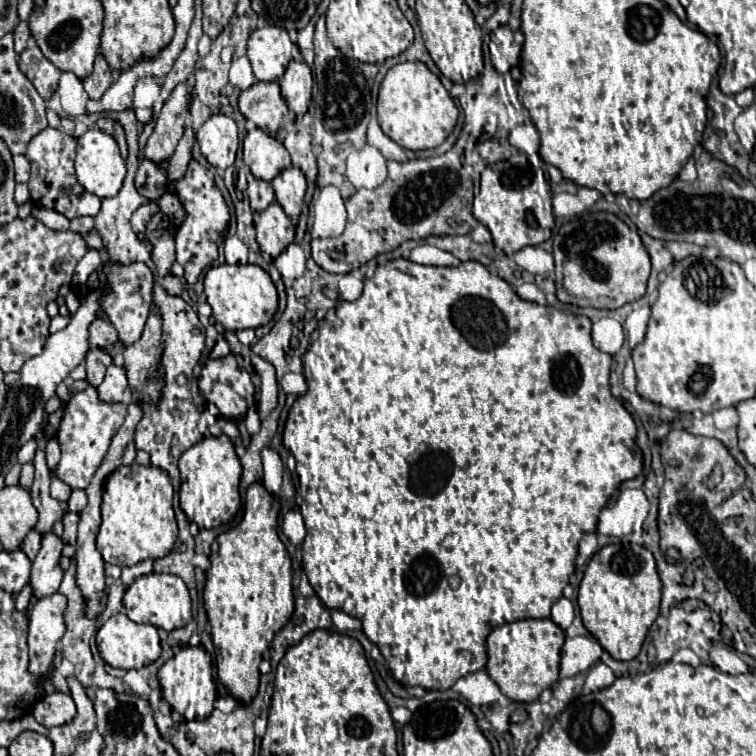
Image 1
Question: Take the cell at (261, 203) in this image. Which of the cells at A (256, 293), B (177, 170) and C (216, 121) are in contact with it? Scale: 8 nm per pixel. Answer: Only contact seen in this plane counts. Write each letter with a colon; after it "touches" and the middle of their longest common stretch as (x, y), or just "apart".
A: apart
B: apart
C: apart

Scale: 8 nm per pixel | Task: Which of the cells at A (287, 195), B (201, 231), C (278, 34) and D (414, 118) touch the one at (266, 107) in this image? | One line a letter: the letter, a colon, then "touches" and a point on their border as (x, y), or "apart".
A: apart
B: apart
C: touches (266, 80)
D: apart

